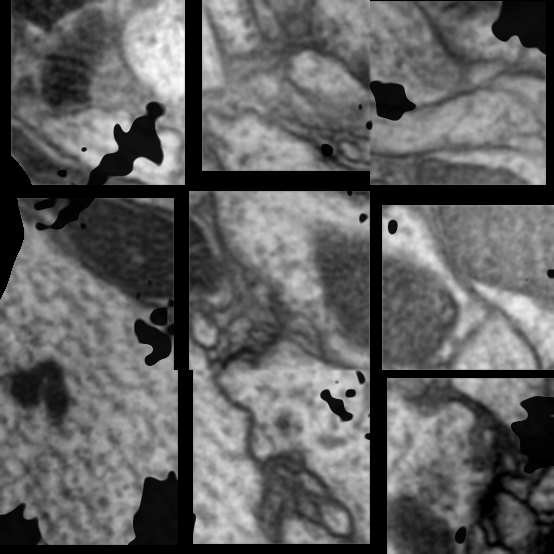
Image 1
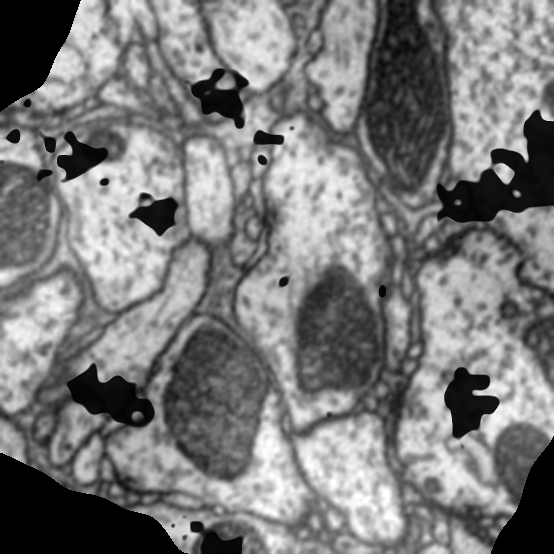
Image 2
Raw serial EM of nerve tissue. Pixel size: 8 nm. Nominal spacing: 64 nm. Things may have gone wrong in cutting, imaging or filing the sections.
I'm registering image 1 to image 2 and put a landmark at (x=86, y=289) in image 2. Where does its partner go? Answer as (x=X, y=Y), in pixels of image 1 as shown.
(x=457, y=51)

